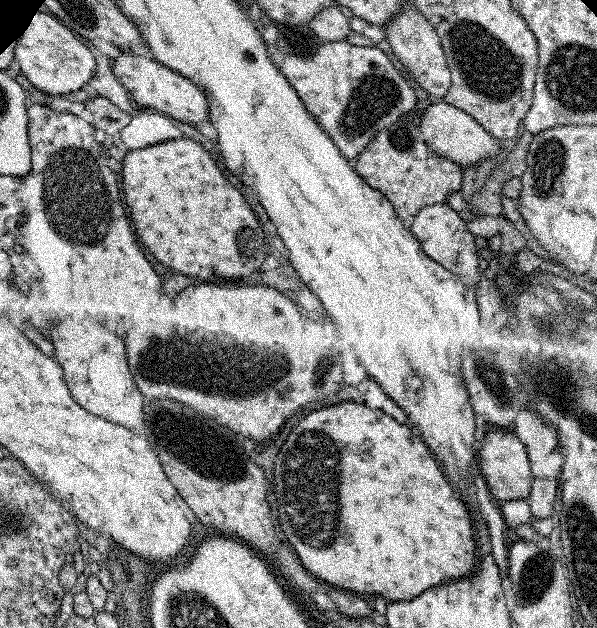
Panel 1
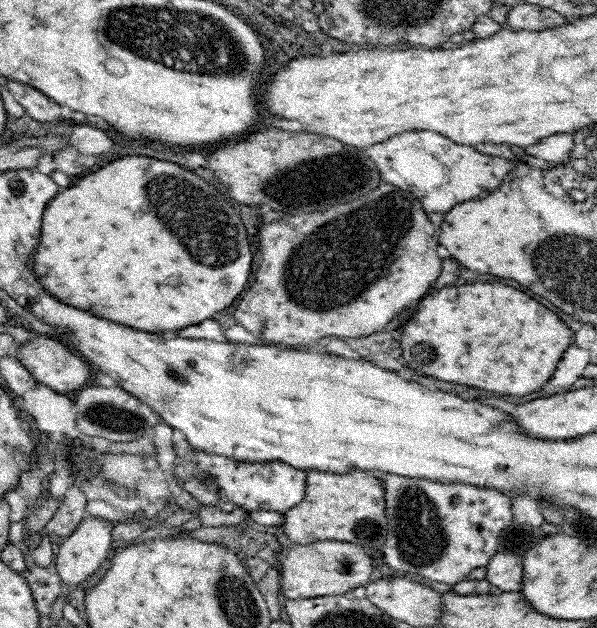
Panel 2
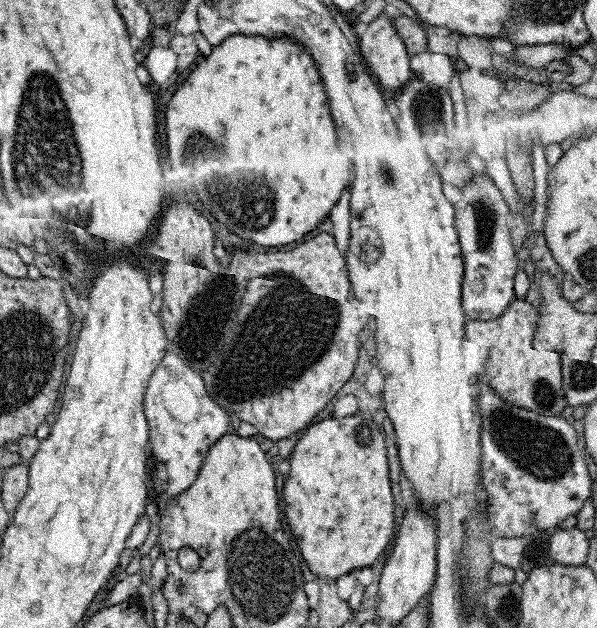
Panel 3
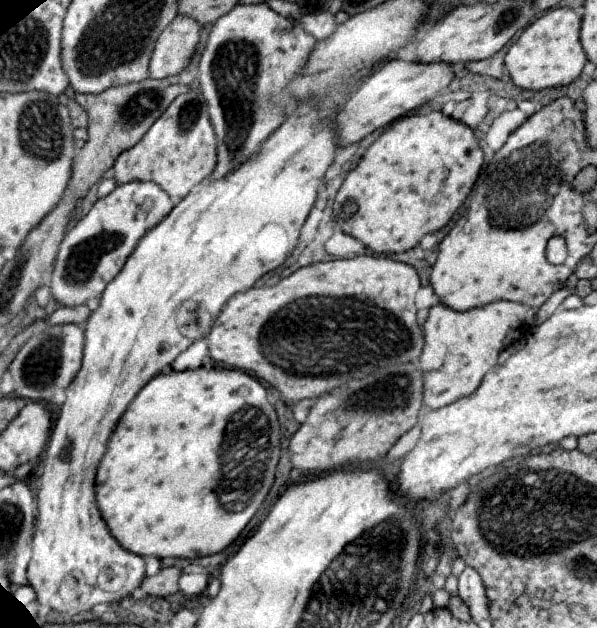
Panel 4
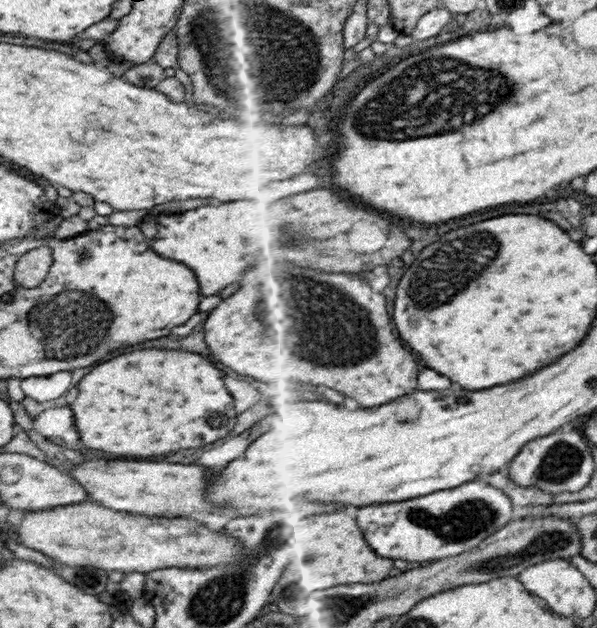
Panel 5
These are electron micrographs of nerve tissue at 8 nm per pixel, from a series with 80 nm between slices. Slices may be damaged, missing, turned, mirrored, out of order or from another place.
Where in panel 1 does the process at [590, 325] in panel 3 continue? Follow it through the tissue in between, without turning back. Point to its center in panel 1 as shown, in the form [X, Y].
[450, 132]

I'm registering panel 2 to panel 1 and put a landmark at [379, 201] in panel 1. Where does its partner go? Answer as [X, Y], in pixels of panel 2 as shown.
[348, 470]

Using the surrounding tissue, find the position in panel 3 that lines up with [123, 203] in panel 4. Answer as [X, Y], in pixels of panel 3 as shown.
[498, 275]

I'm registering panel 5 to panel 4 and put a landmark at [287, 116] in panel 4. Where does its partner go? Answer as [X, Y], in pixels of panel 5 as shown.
[210, 528]

